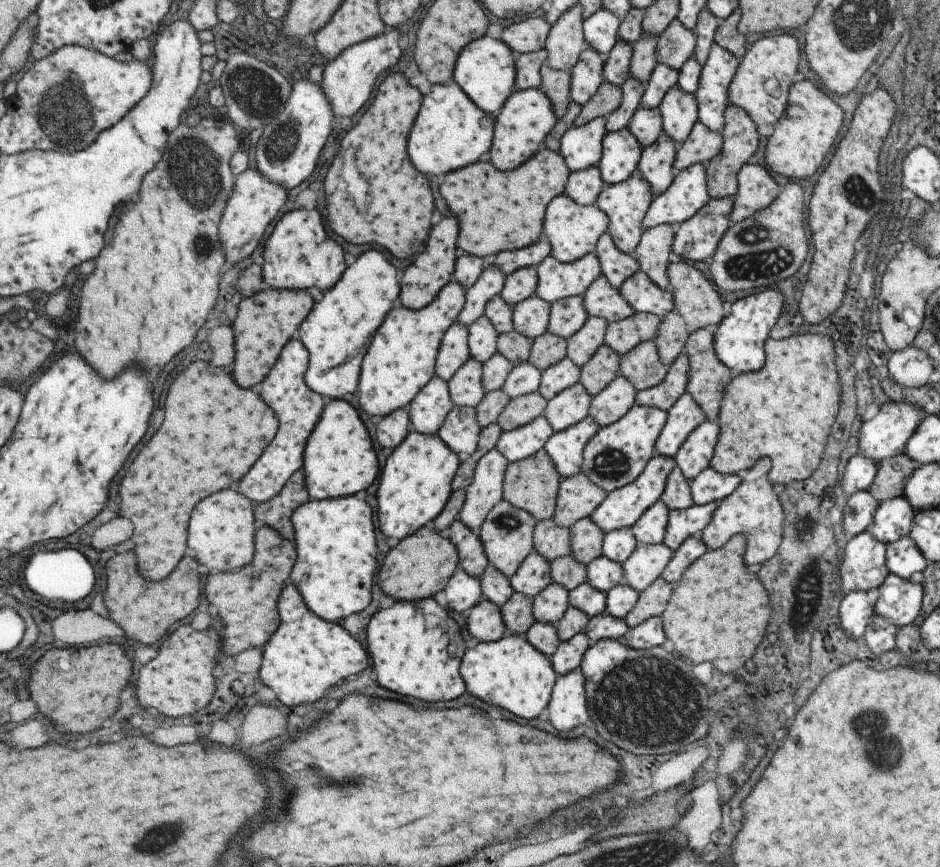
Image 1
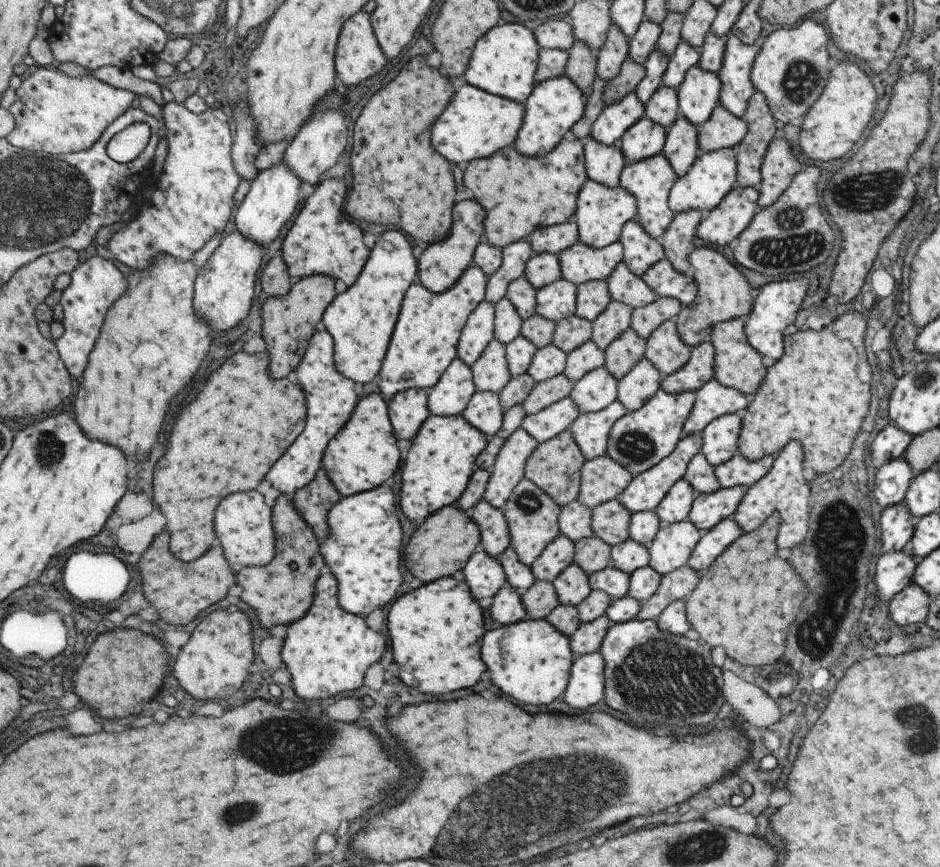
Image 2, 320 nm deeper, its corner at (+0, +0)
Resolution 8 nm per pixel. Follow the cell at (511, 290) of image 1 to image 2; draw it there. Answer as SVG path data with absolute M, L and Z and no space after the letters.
M550 252L532 254L526 262L523 276L535 290L560 278L558 255Z

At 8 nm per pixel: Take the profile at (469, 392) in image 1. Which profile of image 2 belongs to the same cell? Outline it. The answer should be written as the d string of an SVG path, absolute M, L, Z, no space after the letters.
M491 339L479 358L470 364L472 381L476 391L498 393L511 378L505 358L505 345Z

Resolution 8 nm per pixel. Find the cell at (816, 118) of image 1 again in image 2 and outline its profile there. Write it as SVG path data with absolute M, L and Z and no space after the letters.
M850 59L841 61L830 71L822 93L803 116L797 140L801 152L811 160L841 158L857 142L871 120L877 97L876 88L857 63Z

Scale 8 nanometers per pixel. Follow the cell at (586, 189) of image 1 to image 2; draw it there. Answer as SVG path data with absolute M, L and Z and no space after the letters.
M589 135L581 141L587 179L609 188L618 186L618 176L627 163L619 146L601 144Z

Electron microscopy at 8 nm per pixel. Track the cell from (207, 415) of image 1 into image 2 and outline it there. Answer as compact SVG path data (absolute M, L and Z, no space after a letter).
M243 350L232 356L223 368L211 376L199 398L177 420L171 434L169 452L159 462L155 472L155 500L159 502L165 518L169 518L169 526L165 529L171 532L170 549L185 562L200 559L218 543L215 512L219 504L233 492L259 488L271 466L281 458L305 426L305 396L295 382L273 380L269 376L272 356L269 351L249 354Z

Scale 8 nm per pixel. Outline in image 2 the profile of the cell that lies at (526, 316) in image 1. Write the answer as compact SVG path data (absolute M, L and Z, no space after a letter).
M565 279L538 288L535 293L535 314L556 323L574 314L576 286Z

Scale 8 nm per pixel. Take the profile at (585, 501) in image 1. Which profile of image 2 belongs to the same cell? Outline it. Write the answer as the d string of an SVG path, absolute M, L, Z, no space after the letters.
M609 455L586 460L580 470L577 500L592 509L602 502L618 499L633 476Z

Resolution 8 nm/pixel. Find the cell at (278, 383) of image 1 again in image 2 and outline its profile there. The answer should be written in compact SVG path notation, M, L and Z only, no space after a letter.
M315 330L309 340L304 358L295 368L296 382L309 392L309 424L305 424L305 436L281 456L281 460L269 472L269 480L281 495L291 498L300 488L311 483L320 470L323 454L331 440L341 431L357 404L357 394L353 390L354 380L337 371L334 364L333 336L327 330Z

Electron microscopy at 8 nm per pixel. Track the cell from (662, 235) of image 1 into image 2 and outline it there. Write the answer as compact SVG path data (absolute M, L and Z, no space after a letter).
M689 208L675 213L659 239L664 248L665 259L681 274L690 270L688 254L694 249L693 236L703 215L698 210Z

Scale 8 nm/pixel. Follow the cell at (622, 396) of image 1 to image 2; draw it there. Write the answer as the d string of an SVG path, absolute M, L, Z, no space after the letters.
M642 358L618 380L616 399L628 412L637 410L657 392L662 377L649 360Z

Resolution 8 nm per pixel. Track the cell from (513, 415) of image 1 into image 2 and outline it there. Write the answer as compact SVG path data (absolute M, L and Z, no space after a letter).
M563 373L539 381L534 384L521 406L527 415L539 412L542 408L567 397L573 383Z

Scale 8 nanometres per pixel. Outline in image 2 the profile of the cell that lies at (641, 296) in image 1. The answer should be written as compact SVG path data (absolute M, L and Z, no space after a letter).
M665 258L652 264L641 278L657 296L676 298L682 306L689 304L696 295L697 285L689 272L681 274Z

